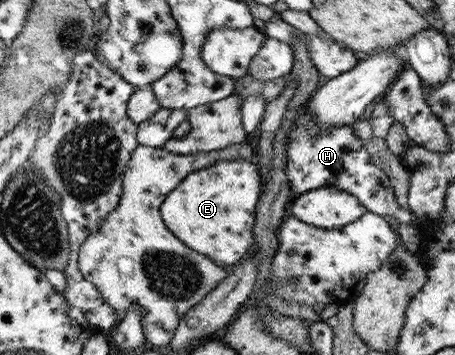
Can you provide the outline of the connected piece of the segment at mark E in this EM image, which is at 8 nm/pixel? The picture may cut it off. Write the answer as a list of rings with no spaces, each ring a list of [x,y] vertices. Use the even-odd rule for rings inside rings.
[[[256,158],[223,159],[207,168],[199,169],[183,179],[181,185],[166,197],[161,205],[165,224],[187,247],[193,248],[224,266],[232,266],[245,257],[253,241],[253,223],[243,211],[251,211],[258,205],[261,193],[261,173]],[[237,211],[237,213],[233,213]],[[239,221],[239,223],[237,223]]]

